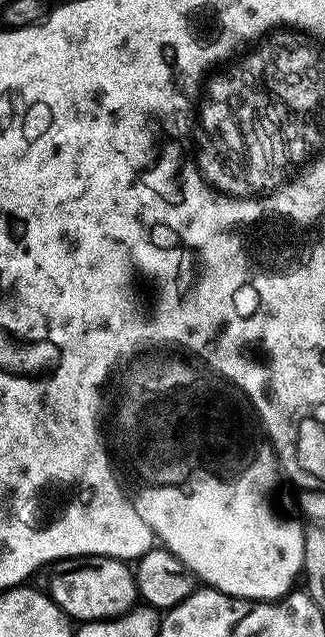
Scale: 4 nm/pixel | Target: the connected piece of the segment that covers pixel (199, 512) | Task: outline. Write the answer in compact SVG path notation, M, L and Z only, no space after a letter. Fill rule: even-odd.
M264 454L264 458L260 458L260 462L256 462L256 470L252 470L248 474L248 478L243 478L241 482L232 482L232 486L224 486L224 482L208 482L208 478L204 478L204 482L188 482L188 486L184 486L184 490L152 490L152 494L148 498L148 527L152 529L155 541L163 549L178 556L178 560L182 560L184 567L205 587L220 590L223 594L229 594L235 598L279 600L295 587L292 585L295 584L296 577L298 579L301 577L304 568L304 536L306 533L305 527L300 527L292 518L283 518L282 515L276 514L275 508L272 507L272 493L275 492L276 485L282 482L281 474L280 467L272 470L272 458L268 458L268 454Z

